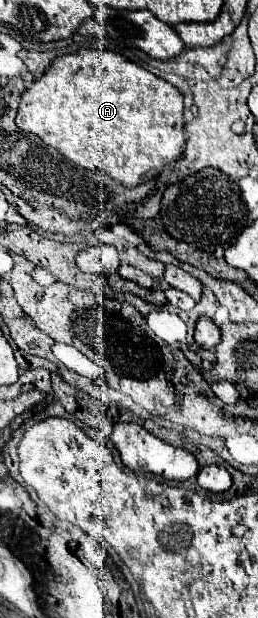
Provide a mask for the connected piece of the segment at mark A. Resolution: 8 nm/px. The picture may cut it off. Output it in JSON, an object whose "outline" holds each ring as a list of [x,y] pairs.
{"outline":[[[80,50],[76,54],[68,54],[68,56],[58,56],[52,66],[48,68],[48,72],[36,80],[24,94],[22,94],[22,100],[20,100],[20,108],[18,108],[18,116],[16,116],[16,126],[22,130],[22,132],[32,132],[36,136],[40,136],[48,146],[56,148],[62,156],[68,158],[68,154],[76,154],[76,166],[82,166],[86,170],[102,170],[106,172],[112,180],[120,182],[122,186],[126,188],[134,188],[142,182],[148,182],[152,178],[156,178],[158,174],[162,174],[164,168],[168,168],[170,164],[174,164],[176,160],[180,160],[182,156],[182,150],[184,150],[184,104],[182,104],[182,94],[180,90],[176,90],[172,84],[164,82],[162,78],[154,76],[152,72],[140,68],[138,64],[130,62],[128,58],[124,58],[122,54],[116,54],[116,52],[106,52],[106,50]]]}

